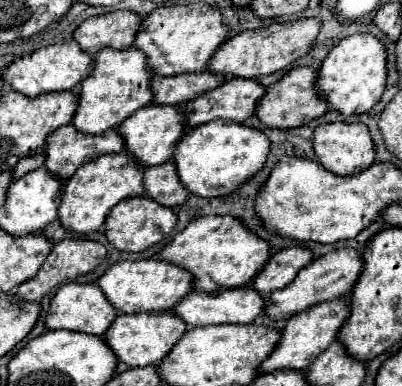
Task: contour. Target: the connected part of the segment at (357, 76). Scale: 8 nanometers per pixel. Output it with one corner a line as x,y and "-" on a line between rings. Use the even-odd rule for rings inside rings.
352,34
336,44
318,70
316,94
342,116
368,112
382,96
386,86
386,50
372,34

